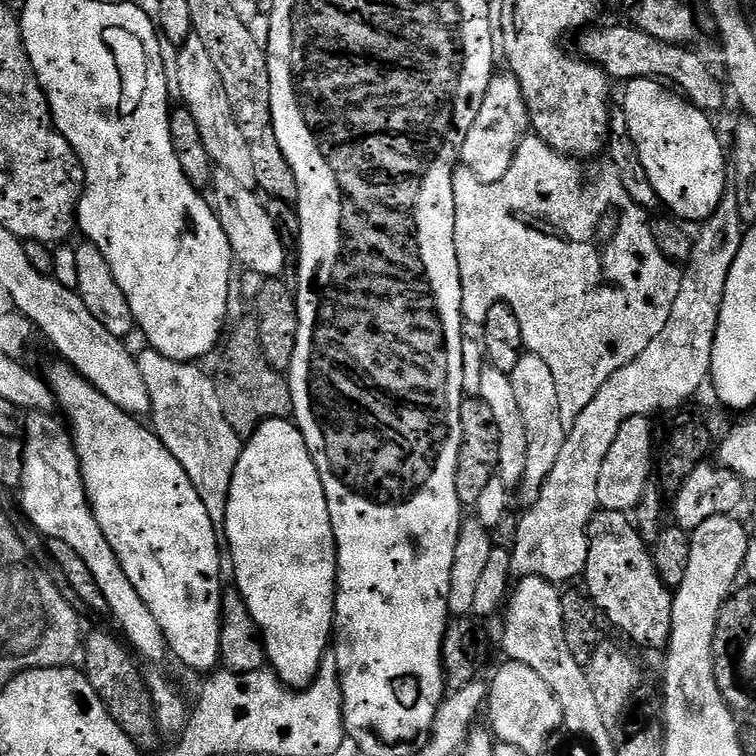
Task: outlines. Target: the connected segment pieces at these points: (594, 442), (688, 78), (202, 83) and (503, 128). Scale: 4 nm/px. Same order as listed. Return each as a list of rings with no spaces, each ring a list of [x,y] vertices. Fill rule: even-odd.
[[[726,190],[722,194],[722,202],[710,214],[710,218],[699,225],[700,233],[695,233],[692,241],[692,253],[683,269],[678,286],[678,298],[674,298],[674,306],[670,310],[670,318],[666,318],[666,326],[662,326],[662,334],[634,358],[622,370],[610,374],[606,382],[602,382],[602,390],[594,394],[590,406],[578,414],[578,418],[567,429],[562,451],[554,461],[554,470],[546,478],[540,488],[538,498],[527,509],[528,513],[520,520],[516,528],[516,541],[510,544],[512,553],[512,570],[517,577],[537,576],[557,586],[564,586],[567,580],[583,577],[586,558],[588,557],[588,527],[594,514],[600,508],[598,502],[598,474],[602,471],[602,462],[606,462],[606,453],[622,422],[626,418],[646,416],[655,417],[655,412],[675,413],[683,409],[684,404],[703,384],[709,383],[712,374],[712,355],[714,354],[714,338],[718,330],[718,318],[722,310],[722,298],[726,294],[726,278],[730,278],[730,266],[734,266],[734,258],[738,258],[738,250],[742,250],[742,242],[746,225],[742,218],[742,210],[738,206],[738,194],[735,190]]]
[[[589,26],[579,33],[579,55],[597,64],[602,71],[613,81],[621,80],[651,80],[659,78],[669,85],[675,86],[692,105],[701,108],[704,112],[715,114],[724,104],[724,92],[726,96],[726,84],[712,73],[712,68],[688,46],[678,44],[664,44],[658,38],[646,34],[640,28],[627,26],[628,28],[600,28],[601,26]]]
[[[191,36],[186,42],[179,45],[176,56],[176,76],[174,72],[174,84],[180,87],[180,96],[183,107],[194,114],[194,122],[198,122],[198,130],[202,133],[202,146],[206,146],[206,154],[210,154],[213,165],[216,168],[226,170],[242,186],[250,189],[256,188],[254,178],[254,165],[250,154],[250,146],[242,130],[238,130],[238,122],[232,113],[230,98],[226,98],[226,86],[222,86],[222,78],[210,59],[202,38]]]
[[[511,74],[503,75],[493,75],[486,98],[482,98],[482,110],[478,110],[478,118],[474,118],[474,126],[470,126],[460,151],[463,167],[487,184],[506,178],[506,170],[510,170],[510,162],[514,162],[520,141],[530,132],[528,107],[520,83]]]

